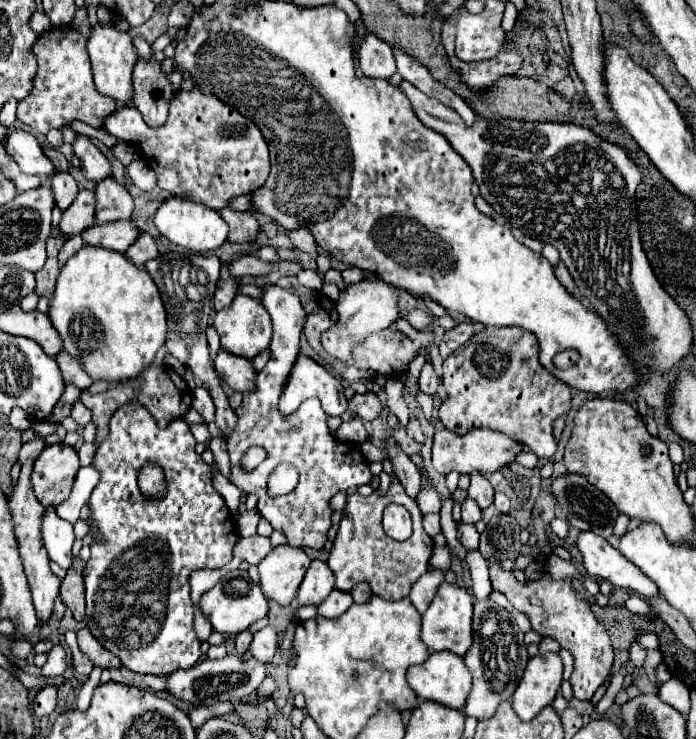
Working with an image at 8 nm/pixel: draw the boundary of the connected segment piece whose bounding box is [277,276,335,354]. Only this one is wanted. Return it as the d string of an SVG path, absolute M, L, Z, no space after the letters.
M295 276L281 278L277 284L281 288L291 290L293 294L297 294L301 298L301 304L307 312L307 322L305 322L303 332L305 332L311 348L315 348L315 352L319 354L319 334L335 324L335 302L331 302L327 296L323 296L317 290L301 286Z

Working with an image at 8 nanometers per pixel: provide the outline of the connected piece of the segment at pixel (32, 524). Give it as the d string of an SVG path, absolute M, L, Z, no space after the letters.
M39 436L37 440L25 442L21 446L19 456L17 456L17 464L21 464L19 480L15 484L15 490L13 490L11 498L7 498L9 512L13 516L15 538L19 542L19 554L21 554L23 566L25 566L25 574L29 578L29 586L31 586L31 592L33 592L33 604L35 604L35 610L37 610L37 616L39 616L41 622L45 622L51 616L53 600L59 596L59 586L61 586L61 578L53 576L53 572L49 568L49 556L47 556L47 552L43 548L43 542L41 542L41 536L39 536L39 520L41 520L41 514L43 514L43 506L39 504L39 500L35 498L33 488L31 488L31 468L33 468L33 462L41 454L43 448L45 448L43 436Z

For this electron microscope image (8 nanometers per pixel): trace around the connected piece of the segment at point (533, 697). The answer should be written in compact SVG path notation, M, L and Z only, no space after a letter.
M537 654L529 658L525 674L511 698L513 710L523 722L533 720L555 700L563 680L563 662L559 654Z

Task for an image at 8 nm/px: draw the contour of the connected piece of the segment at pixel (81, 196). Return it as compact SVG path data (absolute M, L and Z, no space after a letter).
M79 190L73 204L67 210L63 210L59 230L67 236L83 232L83 228L89 228L91 224L95 224L93 212L95 212L93 192L91 190Z

